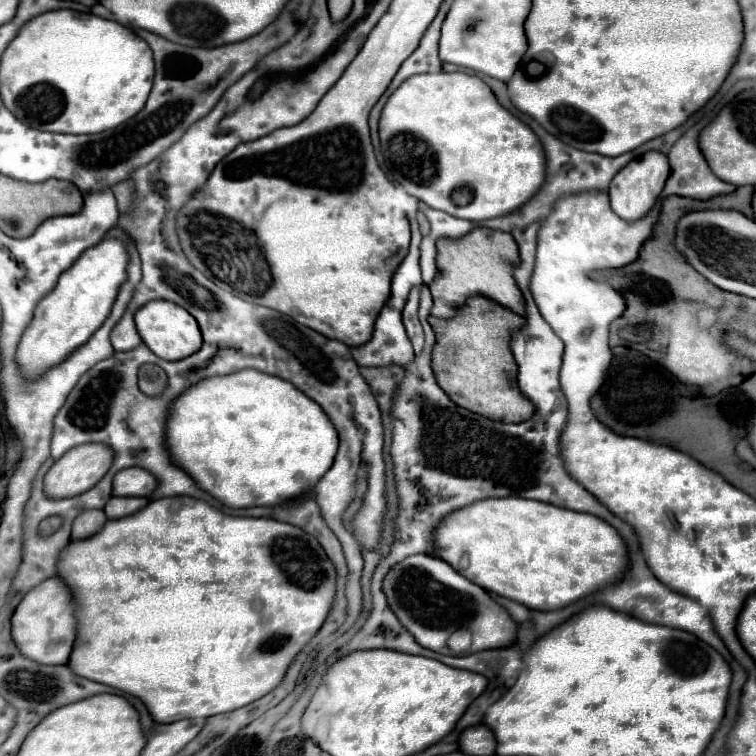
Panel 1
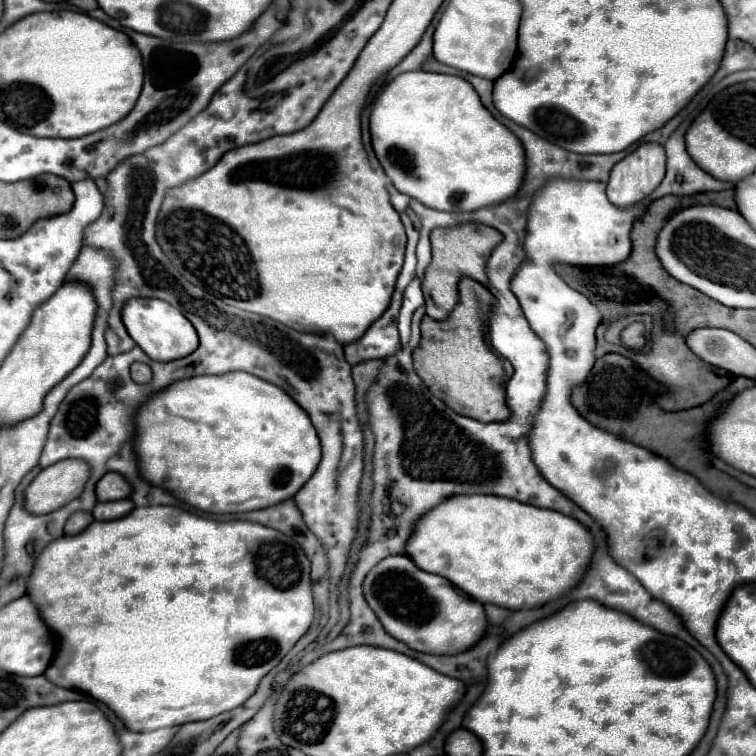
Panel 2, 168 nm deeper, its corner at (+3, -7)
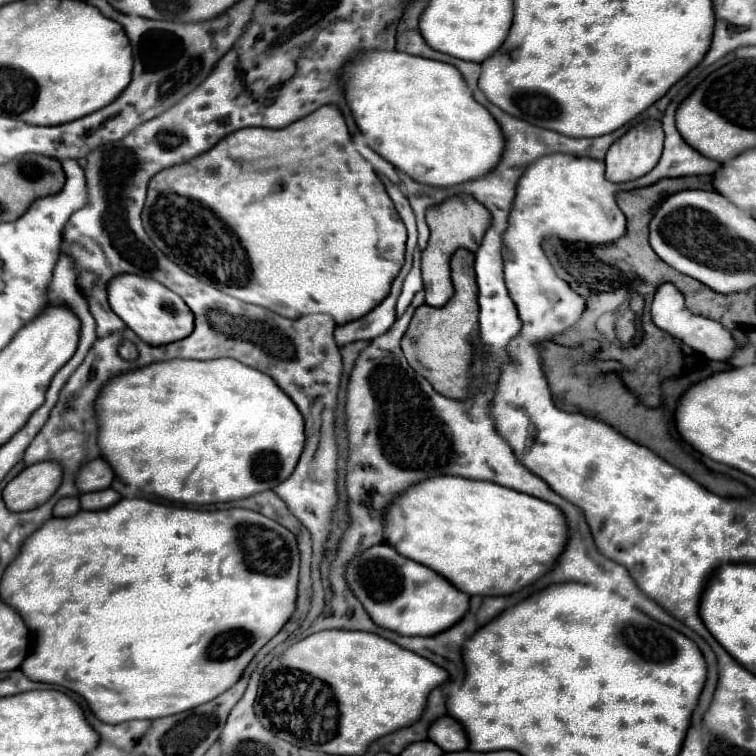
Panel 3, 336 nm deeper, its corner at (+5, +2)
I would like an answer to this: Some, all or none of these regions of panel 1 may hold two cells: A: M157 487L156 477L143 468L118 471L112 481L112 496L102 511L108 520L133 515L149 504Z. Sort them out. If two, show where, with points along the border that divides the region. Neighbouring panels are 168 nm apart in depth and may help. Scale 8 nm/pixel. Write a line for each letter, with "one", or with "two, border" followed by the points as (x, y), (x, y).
A: two, border (112, 496), (144, 496), (149, 498)

